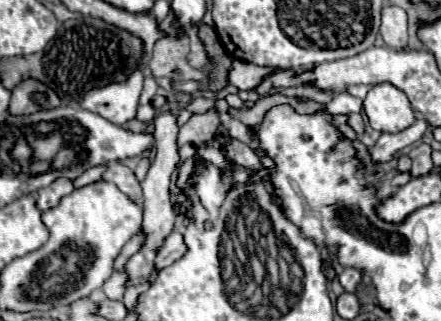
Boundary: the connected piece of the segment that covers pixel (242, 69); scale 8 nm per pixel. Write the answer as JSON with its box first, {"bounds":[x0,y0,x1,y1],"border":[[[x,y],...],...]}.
{"bounds":[227,58,273,91],"border":[[[234,58],[227,77],[229,77],[229,83],[235,85],[237,89],[251,91],[271,71],[273,71],[271,67],[257,67],[255,64]]]}

